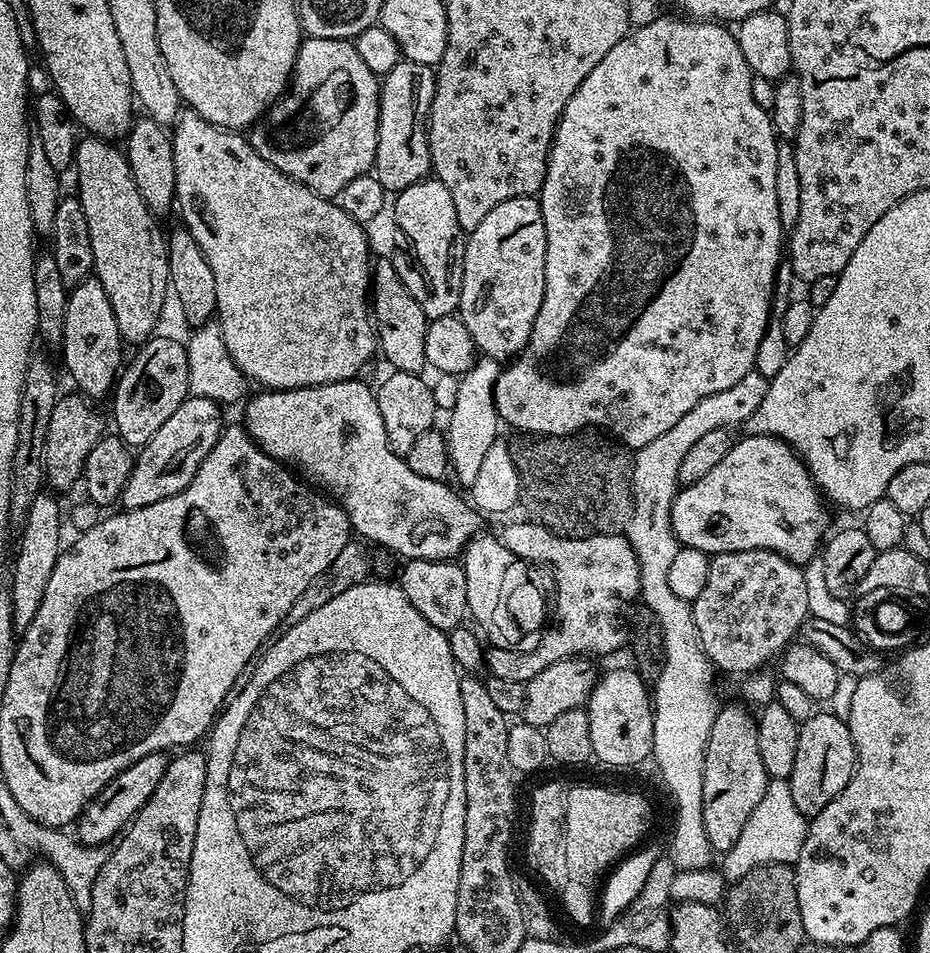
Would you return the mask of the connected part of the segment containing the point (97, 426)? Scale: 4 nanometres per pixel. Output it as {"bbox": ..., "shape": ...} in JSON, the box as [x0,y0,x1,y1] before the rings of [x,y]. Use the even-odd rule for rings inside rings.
{"bbox":[44,395,105,493],"shape":[[[61,395],[54,406],[54,414],[50,414],[50,426],[46,426],[46,446],[44,447],[44,475],[49,489],[57,493],[67,488],[77,487],[84,475],[86,458],[90,450],[105,435],[104,420],[100,412],[83,395]],[[57,488],[57,489],[56,489]],[[60,491],[60,492],[59,492]]]}

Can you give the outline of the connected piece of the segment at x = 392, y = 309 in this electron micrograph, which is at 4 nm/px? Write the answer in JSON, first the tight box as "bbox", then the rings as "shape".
{"bbox":[370,259,428,373],"shape":[[[391,259],[375,261],[372,269],[370,307],[376,325],[379,355],[381,357],[384,355],[397,372],[423,373],[428,363],[426,358],[428,315],[422,310],[422,306],[418,306],[418,302],[414,302],[414,294],[406,290],[402,278],[398,278],[398,270],[394,270]]]}

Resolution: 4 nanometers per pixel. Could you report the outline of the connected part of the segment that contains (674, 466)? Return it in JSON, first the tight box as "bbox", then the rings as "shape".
{"bbox":[626,370,769,780],"shape":[[[753,370],[742,378],[742,382],[734,382],[730,390],[722,390],[718,394],[710,394],[710,398],[702,398],[694,410],[690,410],[675,426],[670,426],[666,434],[654,438],[654,442],[646,442],[646,446],[635,449],[632,461],[632,489],[634,490],[634,514],[628,523],[626,533],[628,541],[637,558],[640,559],[640,596],[643,607],[649,608],[662,630],[664,639],[664,663],[660,665],[660,672],[654,681],[654,695],[652,707],[654,715],[654,738],[652,739],[651,759],[656,760],[660,767],[659,775],[662,780],[680,780],[680,772],[692,772],[692,748],[706,750],[710,738],[710,726],[714,726],[714,718],[718,711],[716,704],[716,676],[717,669],[712,660],[705,654],[700,644],[698,628],[695,626],[692,604],[678,598],[674,590],[670,590],[670,561],[678,555],[682,546],[672,529],[672,503],[676,501],[676,494],[681,487],[680,467],[682,458],[690,451],[690,446],[698,442],[710,430],[728,428],[732,424],[743,425],[762,406],[762,398],[766,398],[769,379]]]}

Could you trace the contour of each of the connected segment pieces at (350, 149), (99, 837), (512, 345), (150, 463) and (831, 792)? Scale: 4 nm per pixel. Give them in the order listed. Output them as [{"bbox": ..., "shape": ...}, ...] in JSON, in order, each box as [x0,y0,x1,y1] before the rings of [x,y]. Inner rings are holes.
[{"bbox":[246,36,381,198],"shape":[[[309,36],[300,45],[300,53],[296,59],[296,69],[292,72],[291,81],[284,95],[268,109],[266,118],[252,125],[246,139],[252,143],[254,150],[258,150],[258,154],[262,154],[262,158],[266,158],[266,162],[270,162],[270,166],[282,170],[282,174],[294,178],[300,184],[305,184],[311,192],[316,192],[319,196],[327,196],[329,198],[339,197],[341,190],[343,190],[348,182],[354,182],[359,176],[371,173],[376,163],[378,124],[380,122],[380,86],[381,81],[366,67],[366,62],[362,62],[362,57],[358,55],[358,50],[352,40],[314,38]]]},{"bbox":[74,752,169,846],"shape":[[[155,752],[146,754],[146,758],[138,758],[122,774],[118,774],[108,785],[103,788],[90,803],[84,807],[75,821],[74,831],[75,839],[81,844],[89,846],[104,846],[109,842],[115,841],[131,824],[133,818],[142,810],[142,806],[158,790],[158,782],[162,782],[162,774],[166,774],[166,766],[169,757],[164,752]],[[109,840],[109,842],[107,841]]]},{"bbox":[458,196,546,362],"shape":[[[519,196],[498,202],[473,232],[467,233],[462,270],[462,298],[458,315],[470,330],[477,349],[485,357],[499,362],[512,362],[528,345],[538,310],[544,297],[544,271],[546,270],[546,226],[540,202],[536,196]]]},{"bbox":[119,395,222,509],"shape":[[[189,395],[187,400],[170,414],[170,418],[146,442],[144,447],[135,453],[132,461],[132,472],[121,490],[119,503],[125,509],[150,506],[154,502],[162,502],[162,498],[170,498],[178,494],[194,478],[198,466],[214,450],[222,431],[220,424],[221,405],[208,397]]]},{"bbox":[786,710,856,817],"shape":[[[828,710],[817,711],[816,715],[800,725],[798,754],[794,758],[794,770],[786,781],[791,804],[799,810],[801,817],[816,816],[826,810],[828,803],[848,785],[856,766],[856,747],[847,723]]]}]

